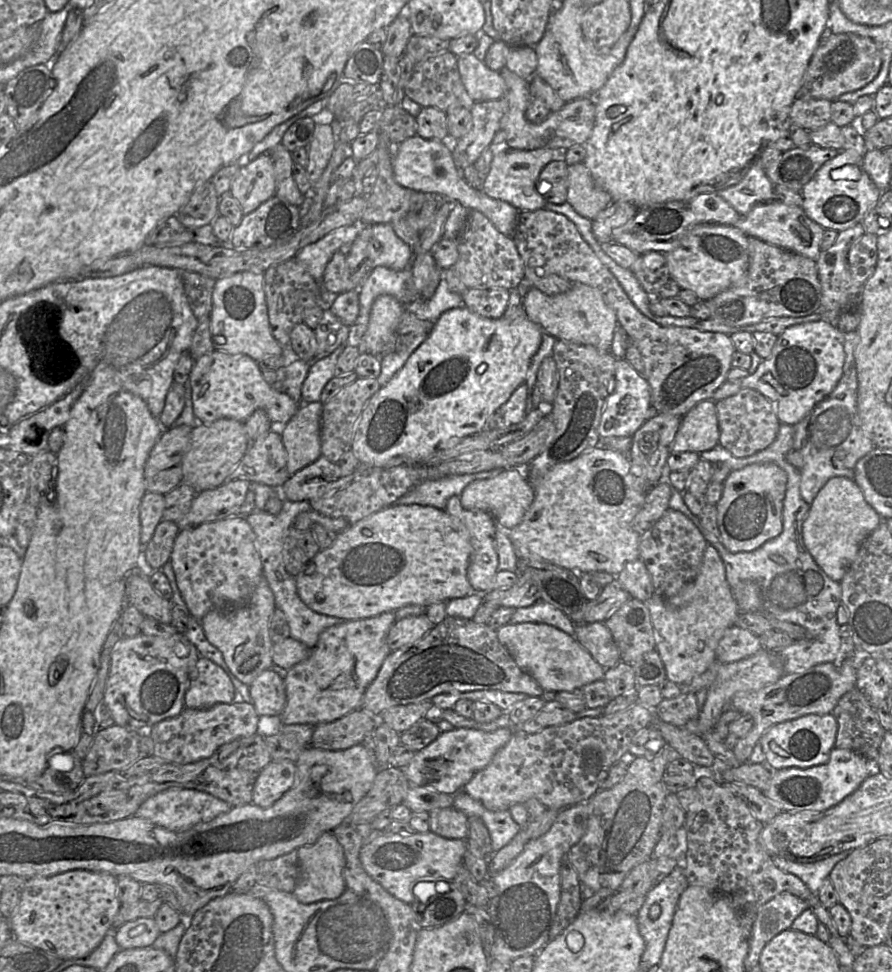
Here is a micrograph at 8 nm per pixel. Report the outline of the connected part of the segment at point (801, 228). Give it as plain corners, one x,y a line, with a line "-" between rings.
780,200
759,203
745,216
741,216
733,225
748,237
755,237
763,242
782,249
817,260
825,229
811,220
802,207
786,205

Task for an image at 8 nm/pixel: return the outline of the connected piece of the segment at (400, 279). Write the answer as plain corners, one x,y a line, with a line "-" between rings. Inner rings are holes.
385,266
375,267
358,288
359,315
352,325
352,333
348,346
362,348
362,337
369,322
370,312
374,300
380,295
391,295
404,306
418,297
413,288
413,276
410,268
395,271

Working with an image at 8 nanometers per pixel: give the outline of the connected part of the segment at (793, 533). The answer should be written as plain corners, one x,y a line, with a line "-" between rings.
780,423
776,439
772,442
772,444
764,450
761,450
751,456
745,458
735,457
727,449
720,445
720,443
718,443
711,450
704,451
699,454
701,459
707,460
710,463
723,462
727,464
731,471
742,469
751,464
773,463
778,465
787,474
786,494
783,502
783,530
780,535
770,539
759,548
750,552
732,553
725,548
721,541
710,544
715,547
724,562
726,579
731,588
736,587
739,583
744,581
756,582
761,590
765,611
772,614
779,620
791,622
804,627
810,634
809,640
794,641
794,643
790,646
787,646
781,650
774,650
779,651
783,660
784,674
795,674
819,664
832,663
836,659
842,657
842,638
839,635
839,624
837,622
837,609
842,602
842,587
838,581
834,581
828,577
828,575
817,565
803,542
802,526
808,515
810,506
804,501
800,494
800,471
786,460
787,453
793,450
793,436
793,426

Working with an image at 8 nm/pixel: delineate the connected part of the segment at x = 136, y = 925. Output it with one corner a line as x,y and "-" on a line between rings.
142,917
120,926
115,940
121,950
151,946
160,934
154,917

